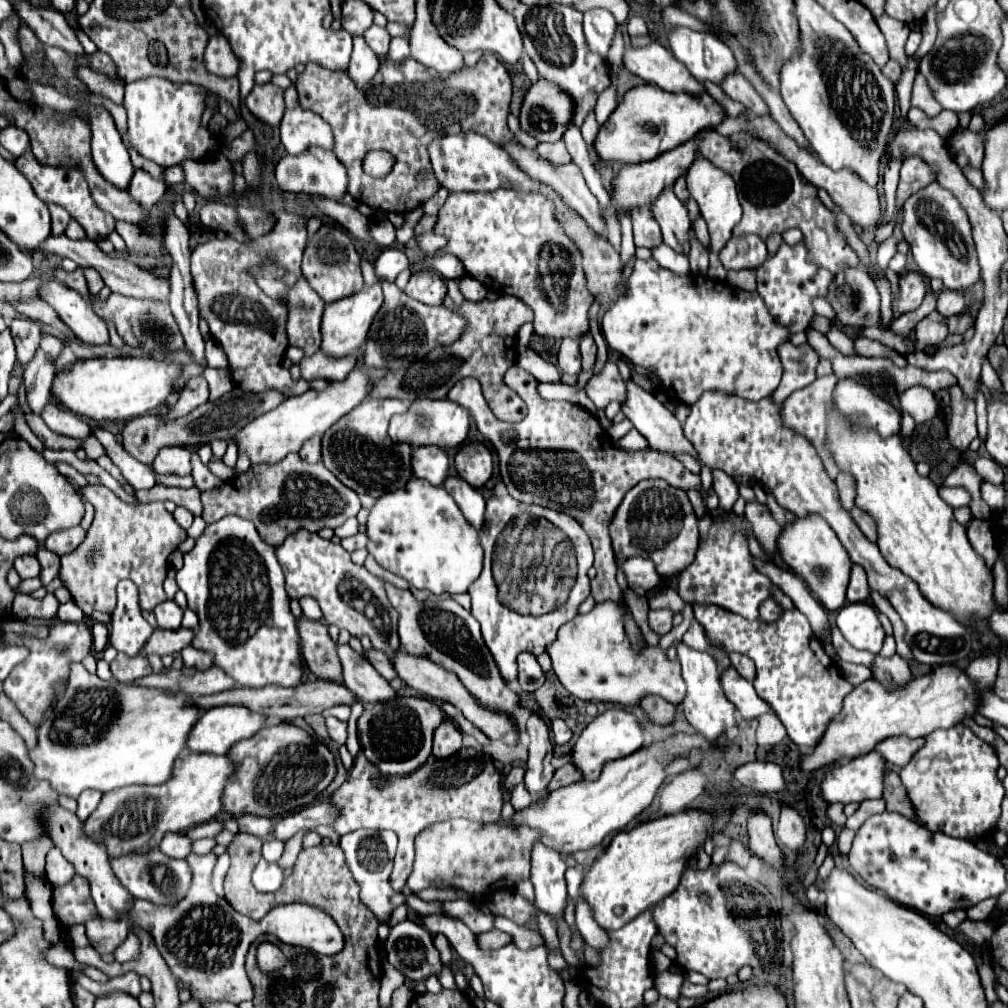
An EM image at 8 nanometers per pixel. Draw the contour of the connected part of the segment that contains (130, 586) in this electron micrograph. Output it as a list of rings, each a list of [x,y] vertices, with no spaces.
[[[121,580],[117,586],[117,608],[111,614],[111,634],[109,642],[119,652],[135,656],[143,650],[153,628],[141,616],[139,592],[131,580]]]

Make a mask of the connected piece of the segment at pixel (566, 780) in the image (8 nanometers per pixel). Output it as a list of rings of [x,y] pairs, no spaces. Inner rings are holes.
[[[569,762],[569,764],[565,764],[563,768],[559,768],[559,770],[555,770],[555,774],[553,774],[553,780],[549,782],[549,790],[557,790],[557,788],[561,788],[561,786],[569,786],[569,784],[575,784],[575,782],[579,782],[581,780],[581,772],[577,772],[575,768],[573,768],[573,764]]]

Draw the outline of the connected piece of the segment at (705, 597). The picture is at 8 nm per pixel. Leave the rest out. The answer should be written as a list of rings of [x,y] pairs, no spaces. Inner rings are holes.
[[[719,522],[719,524],[711,526],[707,540],[697,550],[695,562],[679,574],[679,596],[685,602],[721,606],[729,612],[745,616],[747,620],[757,620],[757,616],[759,616],[757,608],[769,596],[775,596],[775,600],[783,608],[795,608],[795,604],[791,602],[789,596],[785,596],[780,588],[771,584],[771,580],[767,576],[759,574],[753,568],[749,556],[751,554],[747,548],[747,538],[737,526],[733,526],[729,522]]]

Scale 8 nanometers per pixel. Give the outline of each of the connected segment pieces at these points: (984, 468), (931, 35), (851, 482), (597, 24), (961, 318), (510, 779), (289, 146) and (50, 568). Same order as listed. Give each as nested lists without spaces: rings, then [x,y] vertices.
[[[977,458],[975,460],[975,470],[985,478],[985,480],[989,480],[989,478],[993,478],[995,476],[995,472],[997,472],[997,482],[993,482],[993,484],[1001,484],[1003,482],[1003,468],[997,464],[995,466],[995,462],[991,460],[991,458]]]
[[[931,7],[925,15],[921,32],[923,35],[922,42],[915,53],[916,61],[918,64],[921,59],[931,50],[937,37],[937,24],[936,24],[936,7]]]
[[[839,472],[835,478],[835,484],[839,488],[839,496],[841,496],[841,504],[845,510],[851,510],[855,506],[855,478],[847,472]]]
[[[589,10],[585,12],[583,28],[589,48],[607,60],[607,50],[617,28],[617,24],[613,24],[613,16],[609,16],[605,10]]]
[[[963,312],[963,314],[955,314],[955,316],[945,318],[945,324],[947,324],[949,334],[963,334],[963,332],[967,332],[969,328],[975,326],[975,318],[973,318],[971,314]]]
[[[515,766],[515,768],[511,768],[511,772],[505,776],[505,780],[503,780],[503,786],[507,788],[507,790],[513,790],[513,786],[517,786],[519,782],[523,782],[523,774],[525,774],[525,770],[521,768],[521,766]]]
[[[301,106],[293,110],[287,108],[281,120],[281,142],[291,156],[299,156],[313,146],[333,152],[335,146],[331,126],[321,116]]]
[[[39,544],[35,556],[37,556],[39,564],[41,564],[41,576],[39,578],[41,578],[43,586],[47,586],[53,578],[59,576],[59,556],[55,552],[47,550],[43,544]]]

